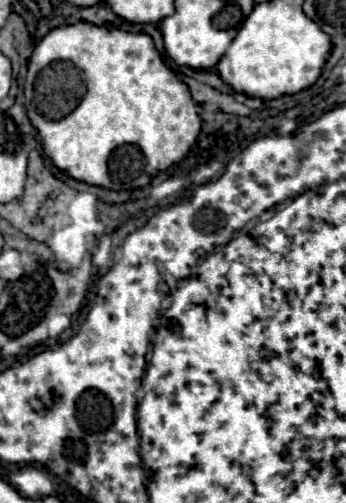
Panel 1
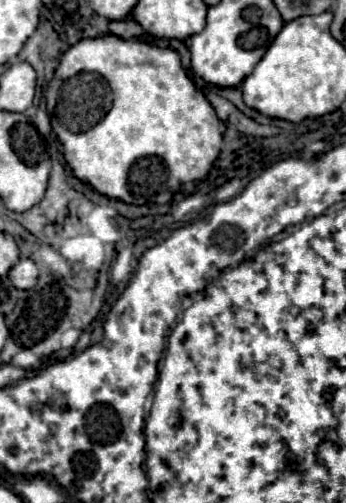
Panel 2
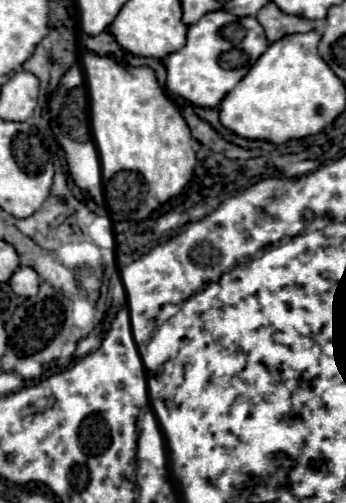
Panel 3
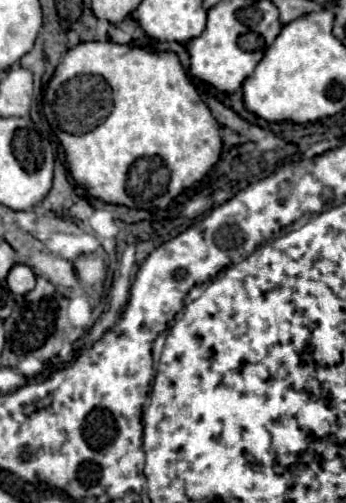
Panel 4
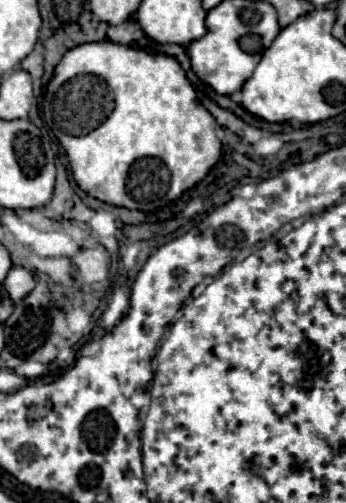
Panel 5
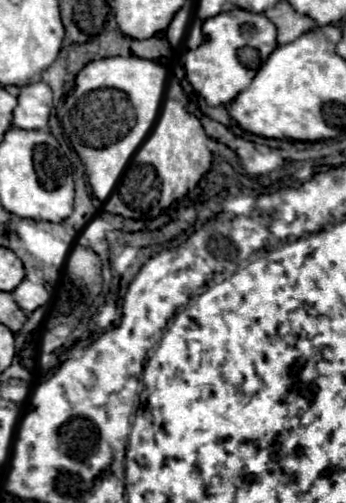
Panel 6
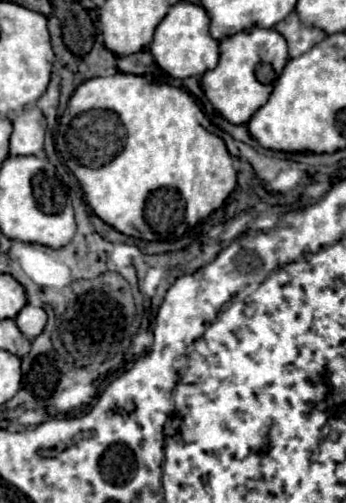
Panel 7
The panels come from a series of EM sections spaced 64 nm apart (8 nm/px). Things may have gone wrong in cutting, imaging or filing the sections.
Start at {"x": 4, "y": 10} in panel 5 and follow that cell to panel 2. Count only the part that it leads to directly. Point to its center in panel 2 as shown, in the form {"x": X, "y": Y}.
{"x": 2, "y": 5}

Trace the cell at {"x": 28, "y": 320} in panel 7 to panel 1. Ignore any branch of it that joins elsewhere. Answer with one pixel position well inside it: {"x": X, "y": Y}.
{"x": 10, "y": 265}

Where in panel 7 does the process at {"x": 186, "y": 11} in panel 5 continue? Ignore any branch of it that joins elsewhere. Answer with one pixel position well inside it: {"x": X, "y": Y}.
{"x": 183, "y": 46}

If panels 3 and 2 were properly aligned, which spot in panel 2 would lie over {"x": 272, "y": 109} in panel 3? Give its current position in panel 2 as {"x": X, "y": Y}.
{"x": 290, "y": 90}

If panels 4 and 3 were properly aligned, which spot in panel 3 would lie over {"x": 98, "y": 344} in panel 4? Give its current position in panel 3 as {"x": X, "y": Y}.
{"x": 95, "y": 353}

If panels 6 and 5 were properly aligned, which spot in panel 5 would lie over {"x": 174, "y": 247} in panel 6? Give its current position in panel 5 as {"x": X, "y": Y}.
{"x": 182, "y": 238}

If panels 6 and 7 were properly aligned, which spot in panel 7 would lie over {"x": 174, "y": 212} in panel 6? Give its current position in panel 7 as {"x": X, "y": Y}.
{"x": 200, "y": 231}

